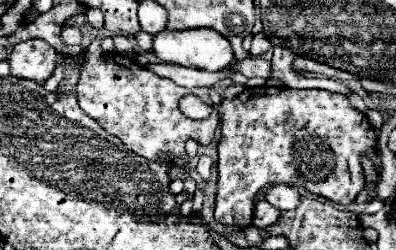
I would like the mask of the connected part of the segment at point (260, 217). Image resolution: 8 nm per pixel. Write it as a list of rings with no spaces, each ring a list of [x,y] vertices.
[[[260,200],[256,206],[254,206],[254,220],[252,220],[252,226],[264,230],[268,228],[270,224],[274,224],[278,220],[278,214],[280,210],[274,208],[272,204],[268,204],[266,200]]]

